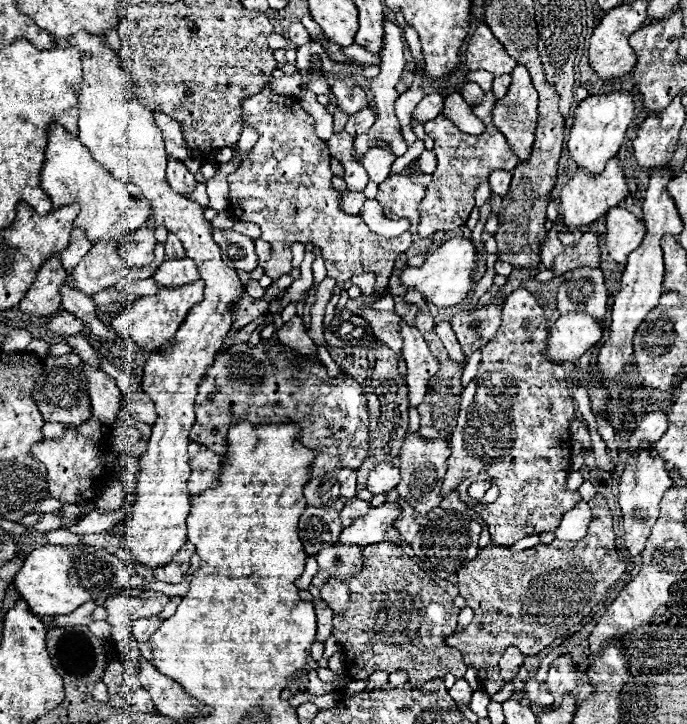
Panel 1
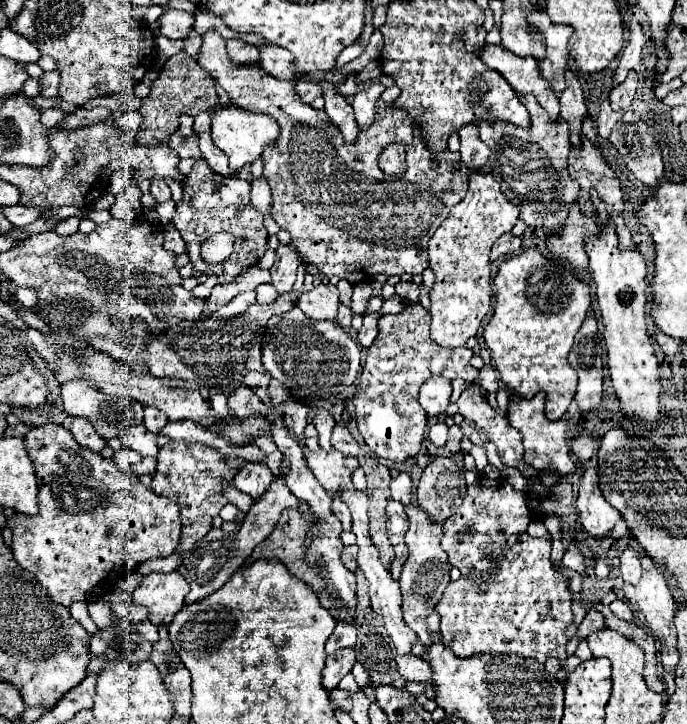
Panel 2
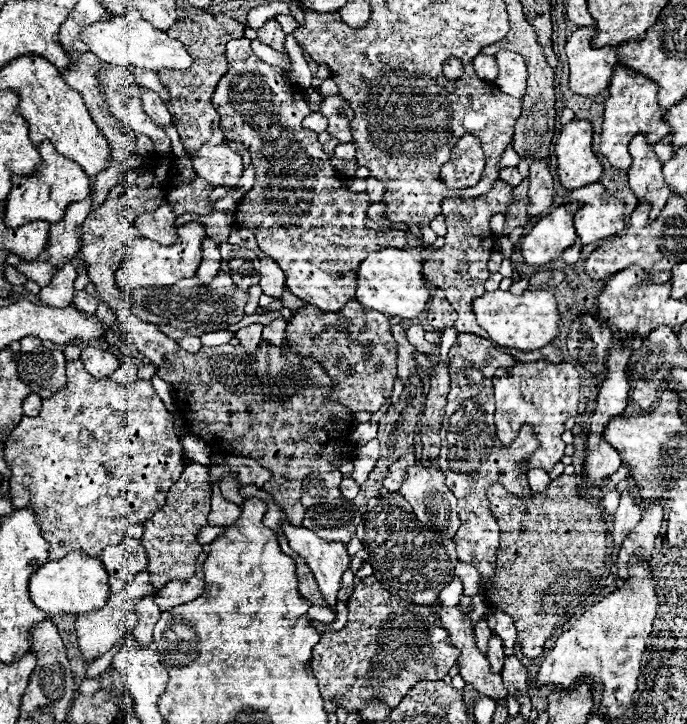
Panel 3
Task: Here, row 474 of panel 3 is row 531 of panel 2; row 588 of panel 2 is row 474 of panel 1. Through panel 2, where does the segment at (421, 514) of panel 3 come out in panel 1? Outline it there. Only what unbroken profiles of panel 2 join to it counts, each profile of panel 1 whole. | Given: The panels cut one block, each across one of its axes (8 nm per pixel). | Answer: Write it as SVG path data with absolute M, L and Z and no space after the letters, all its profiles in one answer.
M406 434L404 444L400 448L400 472L402 472L402 480L396 486L398 496L402 500L406 500L416 512L420 514L428 514L432 508L436 508L442 498L440 498L440 482L444 480L446 474L446 460L450 456L450 446L446 440L424 440L420 434Z

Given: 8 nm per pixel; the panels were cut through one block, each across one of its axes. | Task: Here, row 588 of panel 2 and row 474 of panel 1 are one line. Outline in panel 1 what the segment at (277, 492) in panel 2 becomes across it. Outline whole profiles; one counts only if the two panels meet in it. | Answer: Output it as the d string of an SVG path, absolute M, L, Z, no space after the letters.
M190 442L190 466L192 474L188 478L188 490L192 496L200 494L206 488L218 486L218 472L220 472L222 458L210 452L204 444Z

